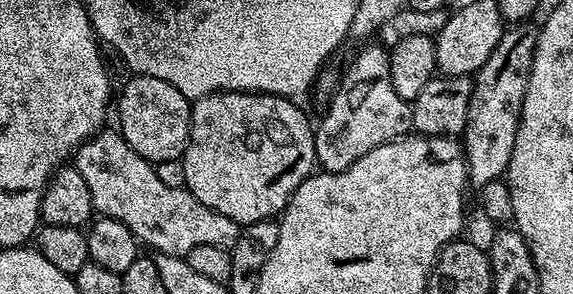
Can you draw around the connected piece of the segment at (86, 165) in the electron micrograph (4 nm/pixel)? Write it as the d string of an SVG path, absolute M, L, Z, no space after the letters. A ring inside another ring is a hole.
M100 131L90 137L73 158L73 166L89 187L96 214L125 223L136 239L155 253L186 257L199 245L214 244L228 249L235 245L241 235L241 227L235 221L206 207L185 187L165 187L165 183L157 179L155 166L141 159L141 155L125 143L122 133L107 132Z

